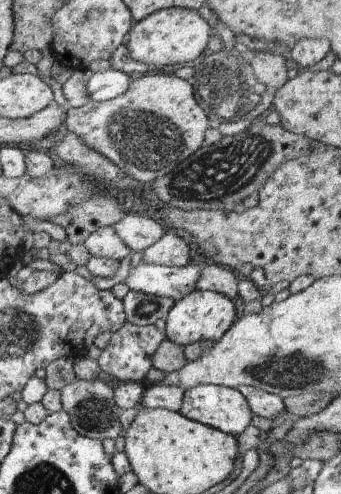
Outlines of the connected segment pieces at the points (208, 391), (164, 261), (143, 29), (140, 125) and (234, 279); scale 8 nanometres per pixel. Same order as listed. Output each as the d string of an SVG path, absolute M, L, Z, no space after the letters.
M200 384L185 390L179 413L235 437L246 430L254 415L238 389L218 384Z
M166 233L156 244L143 252L142 262L165 267L186 266L189 259L189 248L181 237Z
M170 7L159 10L134 22L129 40L125 43L130 56L136 62L146 63L157 67L172 64L184 64L190 60L196 60L204 50L210 35L213 34L210 24L200 16L199 11L187 8Z
M143 74L135 76L128 90L116 98L105 101L89 100L82 107L68 107L67 130L88 148L98 152L122 168L126 174L137 179L140 184L150 185L153 179L166 176L176 165L184 162L205 144L210 121L195 98L194 84L172 74Z
M212 264L204 266L200 280L196 284L196 289L208 289L216 291L224 296L227 296L232 302L241 300L238 292L238 281L240 276L232 269L224 268L223 266Z

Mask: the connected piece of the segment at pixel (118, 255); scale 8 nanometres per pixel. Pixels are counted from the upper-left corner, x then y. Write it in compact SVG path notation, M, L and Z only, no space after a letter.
M113 226L102 227L95 230L85 240L85 246L92 254L98 258L123 260L130 254L131 249L114 230Z

